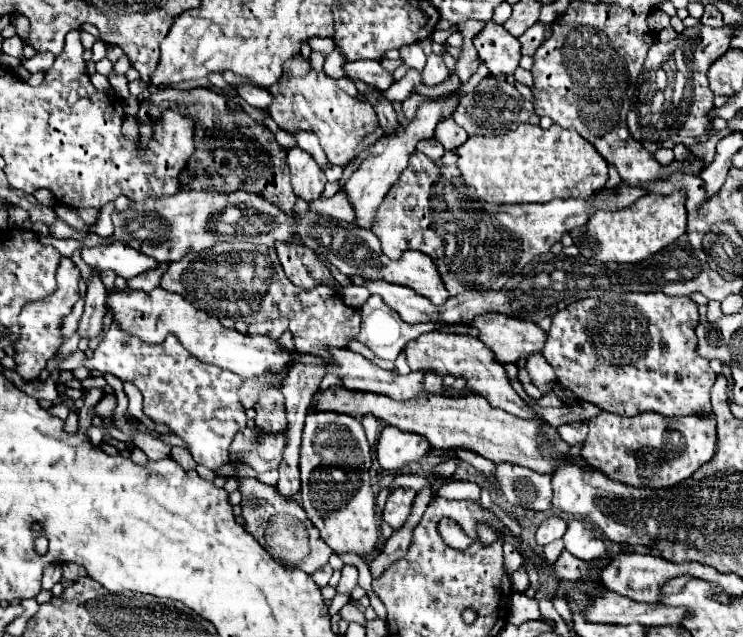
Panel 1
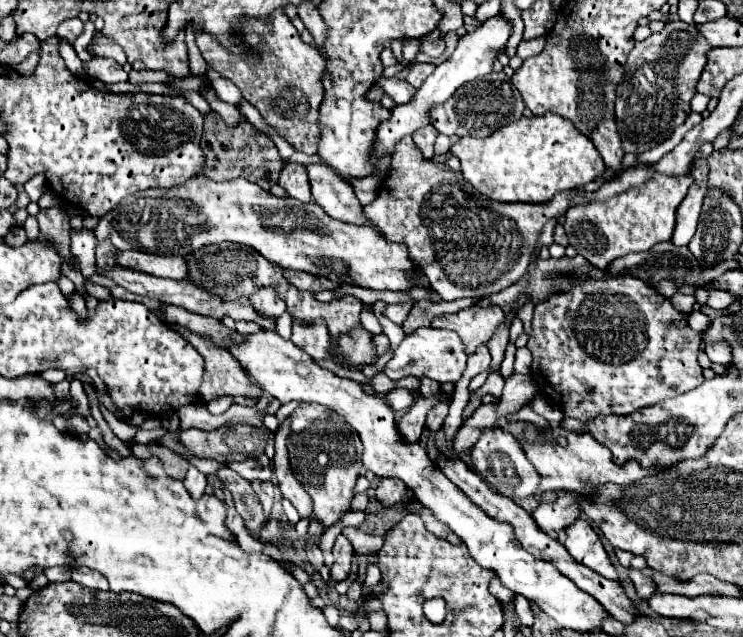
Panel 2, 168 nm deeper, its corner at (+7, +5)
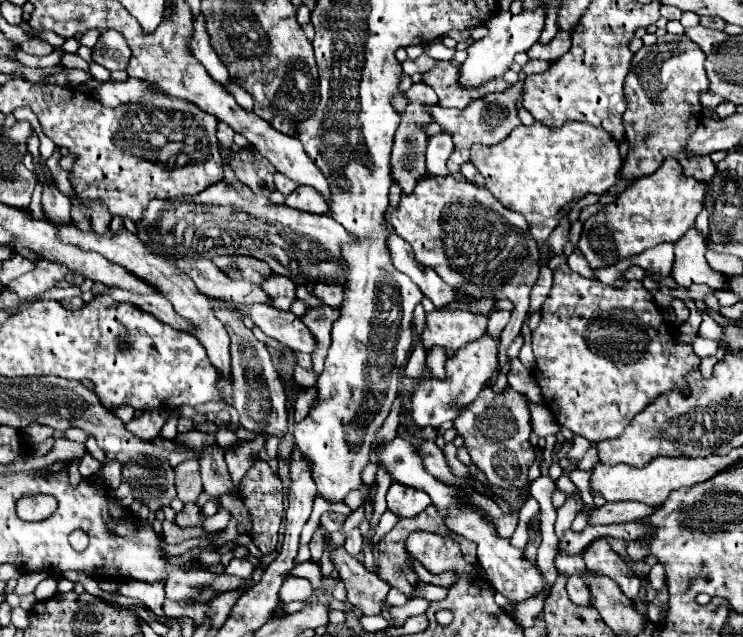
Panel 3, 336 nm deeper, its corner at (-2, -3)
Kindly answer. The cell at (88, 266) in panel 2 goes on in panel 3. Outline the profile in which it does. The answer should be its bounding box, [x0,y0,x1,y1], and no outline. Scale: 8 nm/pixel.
[72,200,112,234]

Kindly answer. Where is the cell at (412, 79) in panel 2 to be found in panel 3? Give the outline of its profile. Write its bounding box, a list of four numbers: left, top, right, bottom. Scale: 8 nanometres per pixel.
[392,82,438,194]

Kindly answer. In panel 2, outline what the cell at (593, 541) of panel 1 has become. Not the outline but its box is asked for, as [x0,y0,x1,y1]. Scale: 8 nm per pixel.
[565,518,619,580]

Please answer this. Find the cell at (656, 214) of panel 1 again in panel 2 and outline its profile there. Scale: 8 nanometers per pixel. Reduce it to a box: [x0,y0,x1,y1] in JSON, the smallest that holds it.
[565,174,693,270]

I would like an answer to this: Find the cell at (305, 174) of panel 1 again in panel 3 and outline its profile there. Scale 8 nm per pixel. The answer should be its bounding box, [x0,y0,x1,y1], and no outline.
[286,186,328,214]

